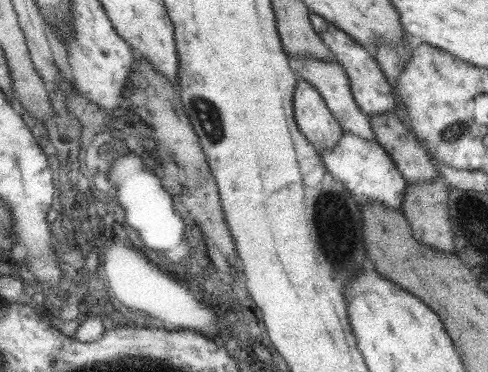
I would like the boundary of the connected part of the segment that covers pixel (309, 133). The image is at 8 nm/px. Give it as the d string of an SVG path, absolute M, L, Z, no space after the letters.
M297 78L293 93L293 116L299 132L318 152L337 146L343 130L326 108L319 92L307 81Z

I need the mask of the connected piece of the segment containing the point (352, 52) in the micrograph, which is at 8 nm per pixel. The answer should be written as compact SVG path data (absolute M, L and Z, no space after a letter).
M309 12L308 14L312 30L327 45L329 51L335 55L335 60L343 67L347 79L349 79L349 88L357 107L370 116L394 112L396 104L394 92L392 92L392 87L387 83L387 79L381 72L371 50L361 47L359 42L355 42L353 38L339 31L333 24L330 24L318 14L314 12Z

